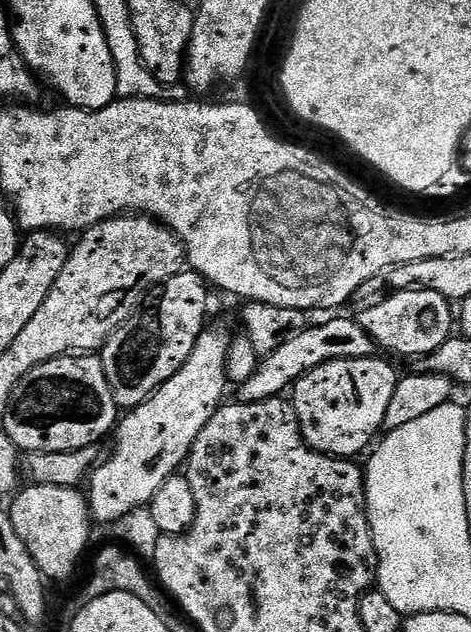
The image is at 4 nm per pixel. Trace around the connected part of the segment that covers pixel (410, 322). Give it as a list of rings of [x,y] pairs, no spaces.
[[[410,289],[404,293],[392,292],[371,304],[375,303],[363,314],[358,314],[357,320],[369,331],[380,350],[388,349],[399,357],[422,359],[439,350],[441,343],[453,335],[452,302],[437,295],[437,291]]]

